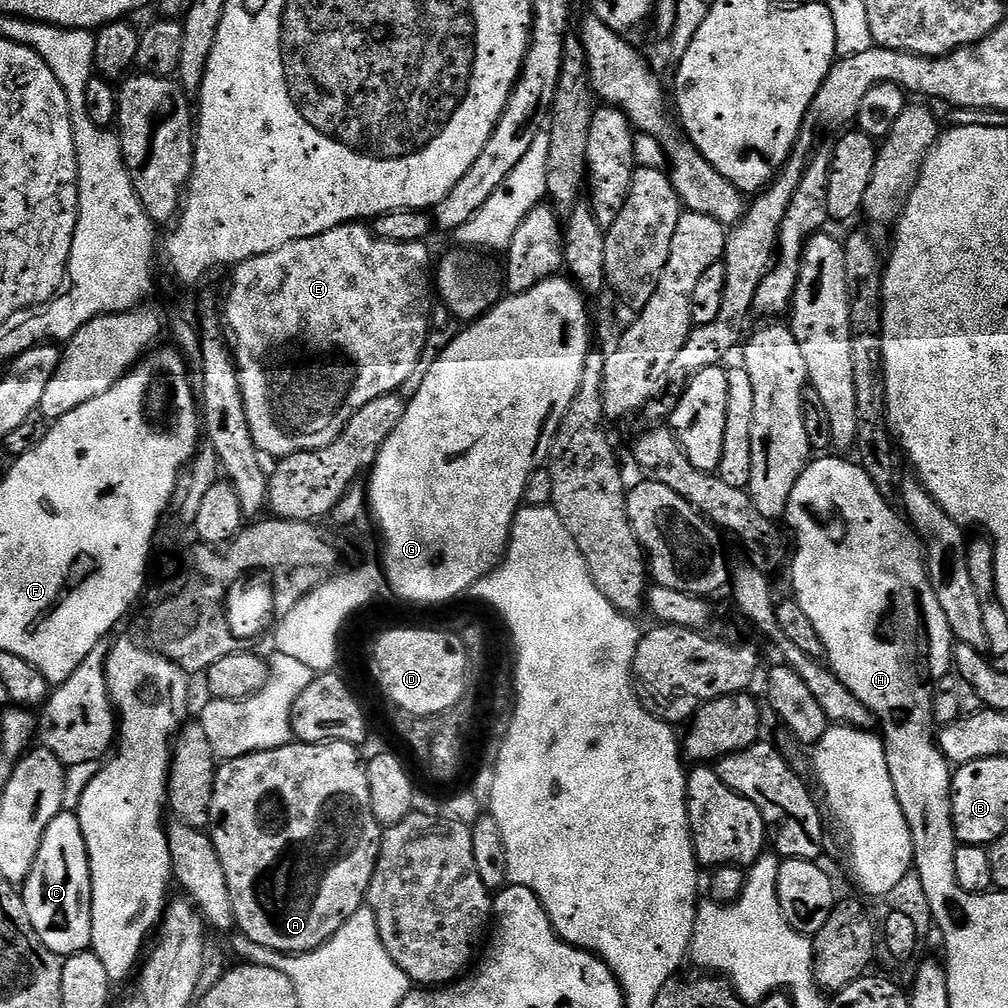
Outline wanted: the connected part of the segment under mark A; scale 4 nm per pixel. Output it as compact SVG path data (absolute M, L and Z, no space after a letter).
M333 740L321 744L293 742L283 744L281 748L274 750L255 752L249 756L240 756L236 760L226 760L217 767L214 798L210 806L210 835L218 850L222 870L226 870L226 886L230 890L234 906L235 925L238 927L239 935L246 937L250 942L266 946L281 954L313 952L315 948L321 948L358 909L365 907L368 887L374 878L380 853L382 826L378 818L374 818L374 806L370 806L368 765L365 757L360 757L360 751L357 745L350 742Z

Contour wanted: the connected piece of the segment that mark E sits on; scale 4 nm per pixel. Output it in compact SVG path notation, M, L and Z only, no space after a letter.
M353 222L334 230L326 230L314 238L295 240L278 250L235 265L233 272L236 273L233 274L232 285L228 288L228 301L224 308L222 304L222 320L234 345L234 359L240 371L240 385L252 437L265 457L283 458L290 454L325 448L340 436L353 412L366 406L366 402L374 402L379 396L395 393L411 378L412 371L424 352L424 343L428 340L428 319L432 316L434 256L432 260L428 246L424 242L386 242L378 238L367 223Z

